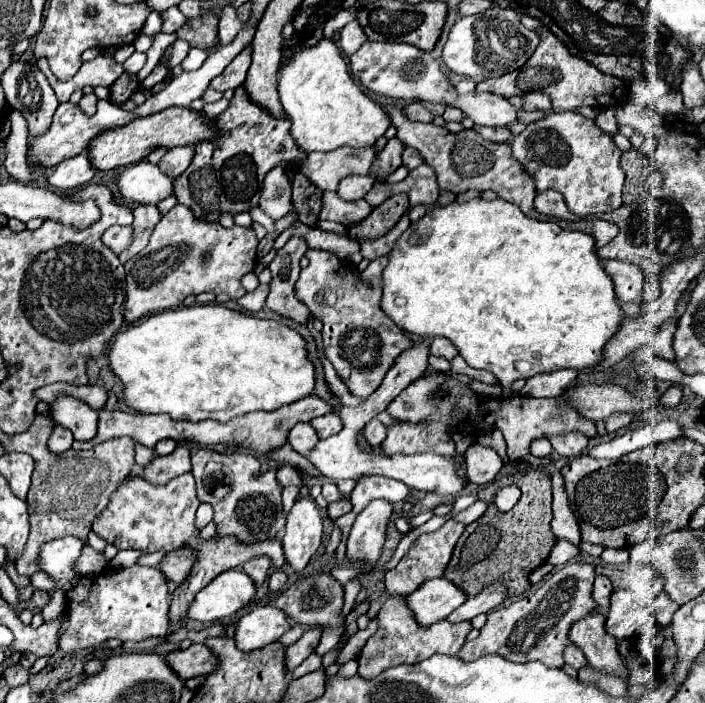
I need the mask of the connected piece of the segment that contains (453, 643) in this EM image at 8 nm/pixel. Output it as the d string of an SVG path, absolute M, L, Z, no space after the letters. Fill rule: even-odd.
M391 596L379 610L379 630L367 640L361 654L357 656L359 662L359 676L365 680L371 680L379 676L379 672L385 672L387 668L399 666L399 664L419 664L425 658L433 654L447 654L457 656L459 650L465 644L465 636L471 630L471 622L457 622L451 624L449 620L439 620L431 624L429 628L421 628L409 608L405 606L405 600L401 596Z

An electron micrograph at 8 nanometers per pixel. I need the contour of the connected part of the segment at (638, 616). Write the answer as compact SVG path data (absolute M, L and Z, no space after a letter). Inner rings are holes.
M615 590L611 594L611 608L607 614L605 628L617 640L625 640L625 638L635 636L635 632L643 624L653 622L653 620L655 620L653 612L639 606L633 600L633 594L629 590Z

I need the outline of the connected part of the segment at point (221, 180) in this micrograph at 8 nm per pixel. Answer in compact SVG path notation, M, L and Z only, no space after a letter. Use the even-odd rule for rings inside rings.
M241 86L235 90L231 106L219 116L217 124L219 136L211 142L199 142L193 162L175 180L177 202L187 206L197 220L205 222L217 222L223 212L239 214L253 210L259 204L263 178L271 168L279 164L301 165L307 157L289 134L291 120L275 120L263 108L255 108Z

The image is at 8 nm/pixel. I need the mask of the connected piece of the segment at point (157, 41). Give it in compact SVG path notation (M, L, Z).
M160 32L154 36L151 48L146 52L147 56L158 56L158 62L169 45L177 40L176 32L166 34Z

